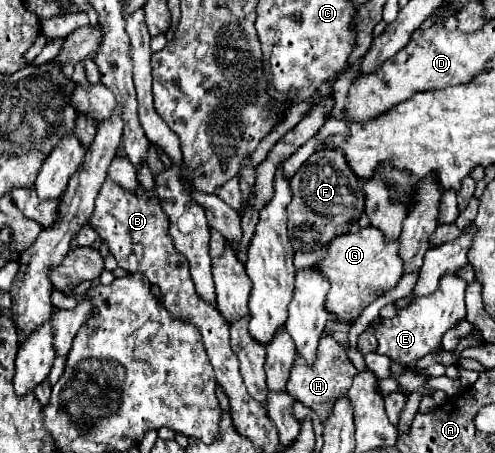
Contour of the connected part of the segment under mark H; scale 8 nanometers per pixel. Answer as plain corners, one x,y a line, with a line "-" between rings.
324,335
318,347
318,355
314,365
306,365
306,361
302,361
300,357
296,357
294,369
290,373
290,381
288,381
288,393
304,403
306,407
310,407
314,413
318,413
320,421
324,423
328,419
328,415
332,413
334,403
340,399
340,395
346,393
346,389
350,389
350,381
356,375
356,367
350,363
350,359
346,357
344,347
334,341
330,335

